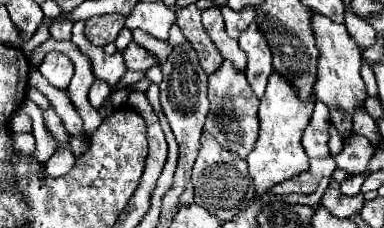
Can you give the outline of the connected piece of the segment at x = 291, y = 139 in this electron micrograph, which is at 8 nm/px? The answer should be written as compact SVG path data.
M274 71L270 75L268 87L266 87L264 97L260 99L260 111L258 111L260 137L256 141L254 151L246 157L250 177L254 179L256 195L262 195L272 185L276 185L276 183L280 183L284 179L290 179L290 177L294 177L294 175L308 169L308 157L306 157L306 153L302 149L300 137L302 137L304 127L310 121L314 101L316 101L314 93L310 93L306 101L302 101L298 97L296 87L286 77L282 77L278 71Z

